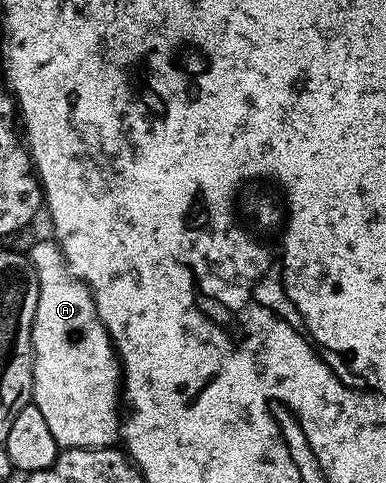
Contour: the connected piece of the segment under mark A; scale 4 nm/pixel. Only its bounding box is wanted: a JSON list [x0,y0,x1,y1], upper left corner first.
[30,240,122,449]

